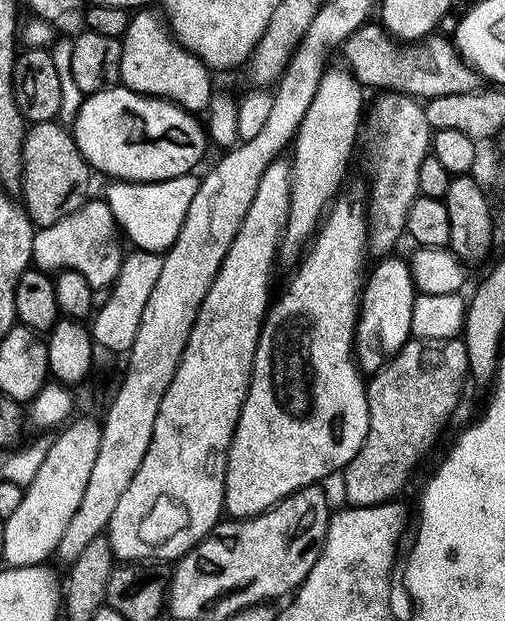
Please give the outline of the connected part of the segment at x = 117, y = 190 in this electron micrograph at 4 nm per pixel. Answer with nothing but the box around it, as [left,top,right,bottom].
[104,178,191,253]

